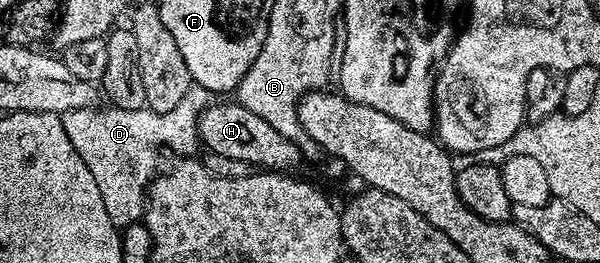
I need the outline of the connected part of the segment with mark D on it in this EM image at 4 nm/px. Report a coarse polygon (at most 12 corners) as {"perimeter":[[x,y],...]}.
{"perimeter":[[211,93],[175,109],[60,115],[119,229],[144,216],[159,149],[199,149]]}

